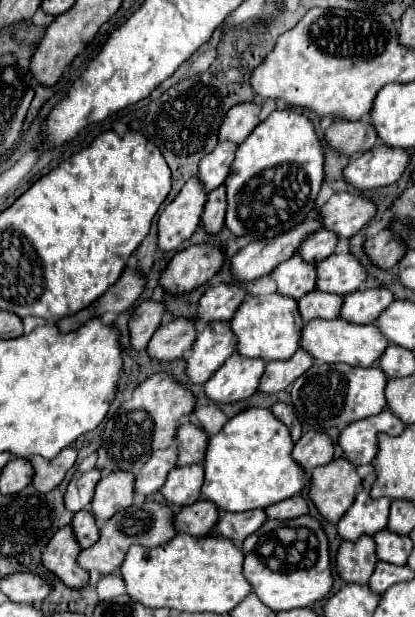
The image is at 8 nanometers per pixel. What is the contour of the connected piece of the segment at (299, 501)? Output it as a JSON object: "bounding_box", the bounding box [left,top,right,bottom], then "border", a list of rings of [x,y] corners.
{"bounding_box":[266,494,308,520],"border":[[[298,494],[292,498],[286,498],[278,504],[272,504],[270,508],[266,508],[268,518],[272,520],[286,520],[286,518],[296,518],[302,514],[308,514],[308,502]]]}

